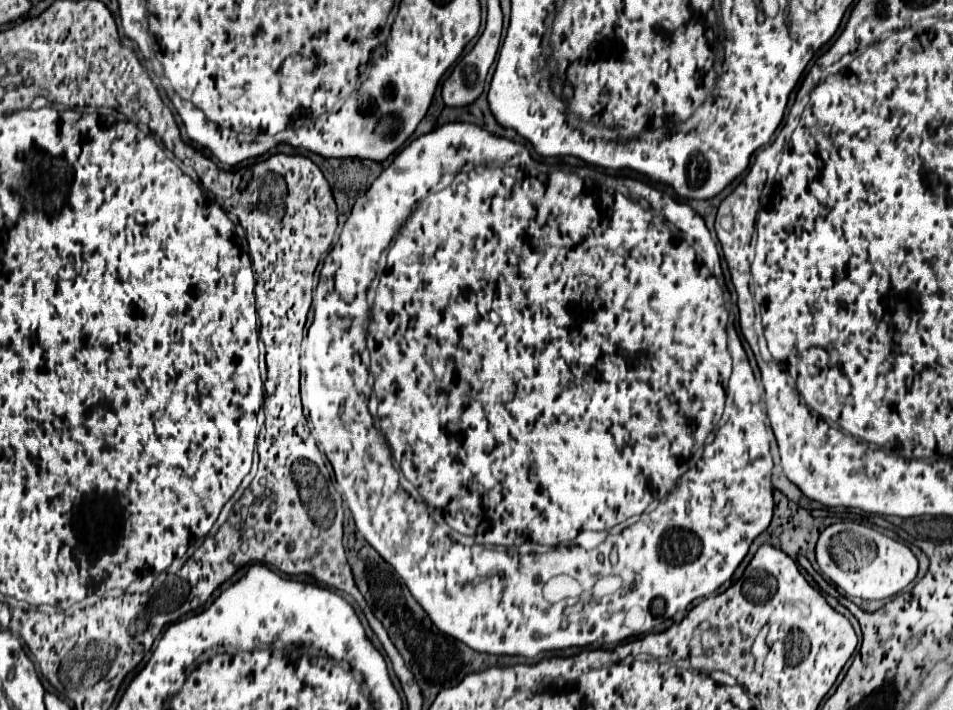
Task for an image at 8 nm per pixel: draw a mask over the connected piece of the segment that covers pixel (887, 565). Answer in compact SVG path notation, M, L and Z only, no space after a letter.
M854 521L832 523L816 543L816 561L838 587L860 599L886 599L900 593L918 573L914 553L900 541Z

